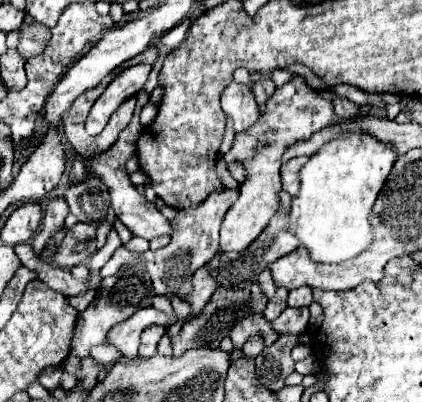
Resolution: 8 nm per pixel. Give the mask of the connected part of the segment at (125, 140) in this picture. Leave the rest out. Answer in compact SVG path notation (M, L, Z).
M141 90L136 94L136 98L136 108L132 121L128 123L128 127L120 133L118 141L116 141L108 151L104 151L104 153L100 153L98 157L94 157L94 159L88 163L88 167L90 167L92 175L98 175L98 177L104 181L104 185L108 187L110 197L112 197L112 207L114 207L114 211L116 211L116 217L118 217L134 235L140 235L140 237L144 237L144 239L150 241L150 239L160 237L160 235L172 235L172 225L170 225L170 221L160 213L160 209L158 209L154 203L148 203L146 197L136 191L136 187L134 187L134 185L130 183L130 179L128 179L128 173L124 171L126 161L136 153L136 141L138 141L140 131L142 131L139 114L143 106L149 101L149 95Z

